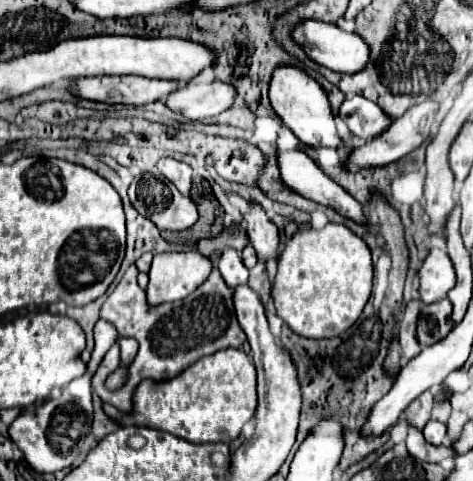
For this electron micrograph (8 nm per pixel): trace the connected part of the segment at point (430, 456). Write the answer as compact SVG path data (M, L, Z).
M416 428L408 430L408 438L406 438L406 446L408 452L422 462L442 462L446 458L454 458L456 450L452 446L432 446L424 440L424 434Z

